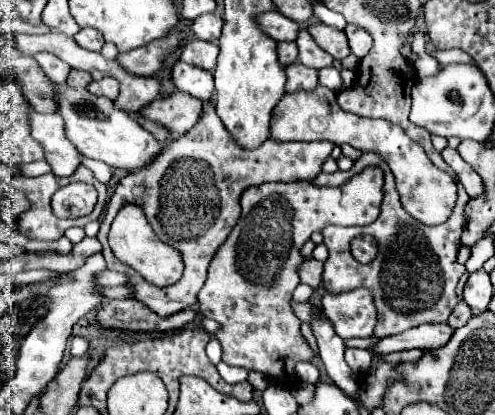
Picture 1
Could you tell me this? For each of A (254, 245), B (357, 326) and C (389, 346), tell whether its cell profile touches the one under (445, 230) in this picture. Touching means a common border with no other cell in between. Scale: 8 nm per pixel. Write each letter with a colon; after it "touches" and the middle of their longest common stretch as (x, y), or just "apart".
A: touches (344, 183)
B: touches (372, 300)
C: touches (413, 328)

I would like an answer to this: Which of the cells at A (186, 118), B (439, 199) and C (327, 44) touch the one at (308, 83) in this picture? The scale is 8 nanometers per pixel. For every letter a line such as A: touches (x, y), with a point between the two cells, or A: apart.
A: apart
B: touches (302, 89)
C: apart

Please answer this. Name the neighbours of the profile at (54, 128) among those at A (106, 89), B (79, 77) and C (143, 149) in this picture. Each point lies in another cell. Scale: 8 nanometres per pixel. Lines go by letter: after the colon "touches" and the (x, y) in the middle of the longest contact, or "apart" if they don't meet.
A: apart
B: apart
C: touches (66, 135)

